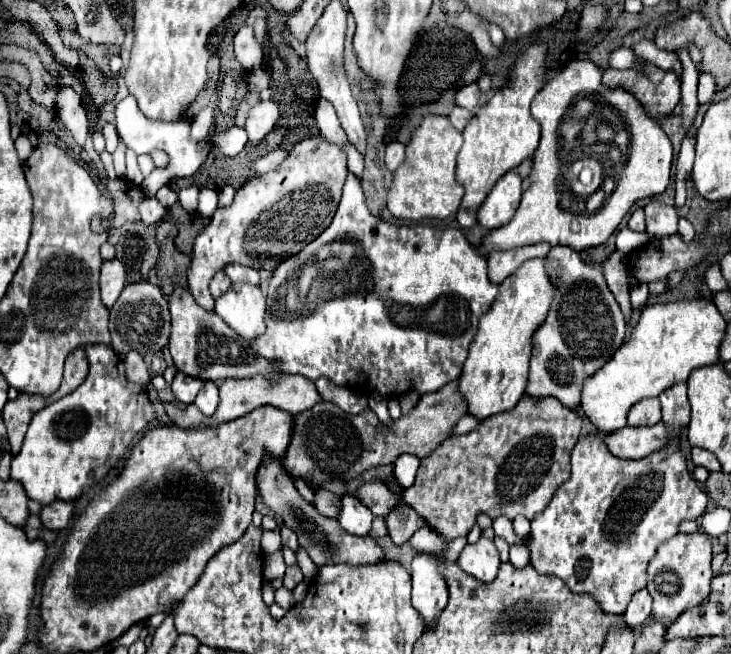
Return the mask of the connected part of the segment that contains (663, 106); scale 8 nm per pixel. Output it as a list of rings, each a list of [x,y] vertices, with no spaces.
[[[646,62],[646,74],[644,76],[636,74],[634,70],[606,70],[604,72],[604,84],[622,86],[628,92],[632,92],[638,98],[638,102],[644,106],[648,116],[652,116],[652,118],[668,116],[676,108],[676,104],[680,102],[680,78],[678,78],[678,74],[660,70],[650,62]]]

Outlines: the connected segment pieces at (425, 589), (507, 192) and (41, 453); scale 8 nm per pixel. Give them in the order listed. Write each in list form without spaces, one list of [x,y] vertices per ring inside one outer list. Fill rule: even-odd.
[[[466,538],[440,540],[442,552],[418,552],[412,560],[412,606],[420,610],[426,626],[448,604],[448,582],[440,568],[456,564],[466,546]]]
[[[506,172],[490,190],[486,202],[478,210],[478,222],[490,230],[506,226],[516,214],[522,198],[522,178],[516,172]]]
[[[86,344],[82,350],[90,364],[86,380],[72,394],[34,414],[22,450],[12,460],[12,478],[20,480],[28,498],[42,506],[58,498],[78,498],[100,484],[110,468],[122,460],[134,438],[156,418],[148,394],[128,388],[124,372],[118,370],[120,358],[110,346]]]

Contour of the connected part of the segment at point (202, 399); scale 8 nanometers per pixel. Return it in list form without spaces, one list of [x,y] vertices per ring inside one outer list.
[[[204,382],[204,388],[198,392],[194,404],[200,408],[202,414],[214,414],[218,406],[218,386],[214,382]]]

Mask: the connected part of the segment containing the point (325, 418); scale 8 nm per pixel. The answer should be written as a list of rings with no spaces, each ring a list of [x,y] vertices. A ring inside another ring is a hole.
[[[458,380],[446,384],[438,392],[422,396],[412,414],[394,420],[390,426],[382,426],[370,408],[360,414],[348,414],[332,402],[318,402],[310,410],[294,414],[292,438],[282,464],[290,476],[304,478],[312,488],[326,486],[326,480],[350,482],[368,468],[392,464],[402,452],[414,454],[418,458],[432,454],[466,414],[468,402],[460,394]]]

